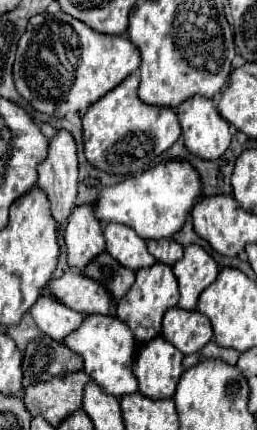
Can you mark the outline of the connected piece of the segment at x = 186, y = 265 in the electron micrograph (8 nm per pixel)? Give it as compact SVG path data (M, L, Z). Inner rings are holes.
M197 244L185 248L185 256L173 264L173 274L179 280L181 300L179 306L185 310L195 310L199 294L217 278L217 262Z

